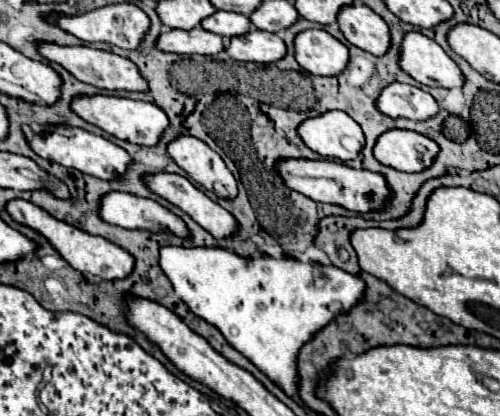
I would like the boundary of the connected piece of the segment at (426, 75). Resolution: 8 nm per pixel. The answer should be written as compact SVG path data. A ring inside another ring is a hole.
M420 31L404 33L398 65L422 85L446 89L462 87L462 73L458 71L458 65L436 41L428 39Z

